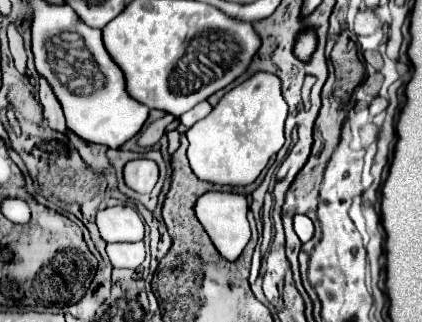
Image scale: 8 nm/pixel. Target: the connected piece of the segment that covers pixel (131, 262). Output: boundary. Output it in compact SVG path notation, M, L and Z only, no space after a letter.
M109 243L107 255L113 267L127 267L137 269L145 259L145 245L139 243Z

